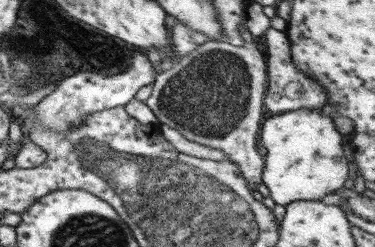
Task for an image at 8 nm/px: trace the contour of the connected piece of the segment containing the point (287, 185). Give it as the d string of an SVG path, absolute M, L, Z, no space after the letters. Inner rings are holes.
M300 108L286 113L273 114L264 121L260 131L259 143L266 147L263 157L262 179L270 191L270 196L278 205L288 205L293 201L307 202L320 200L329 193L335 193L348 181L348 161L344 156L344 139L336 130L330 116L322 114L321 109Z

